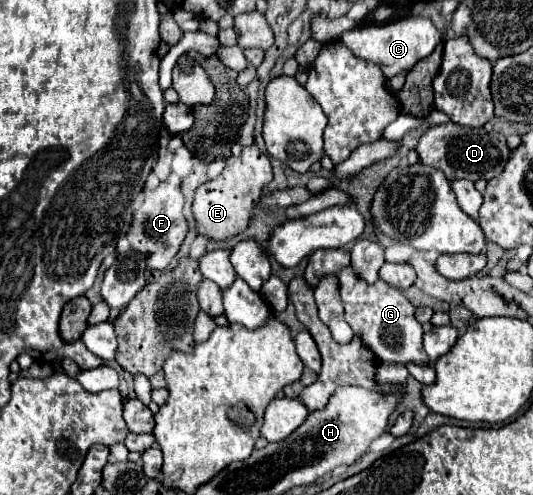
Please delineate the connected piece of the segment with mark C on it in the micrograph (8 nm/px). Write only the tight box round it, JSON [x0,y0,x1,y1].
[340,16,440,79]

